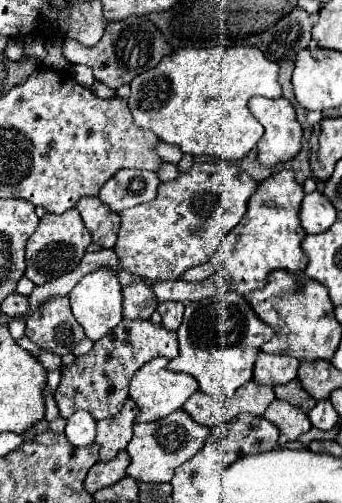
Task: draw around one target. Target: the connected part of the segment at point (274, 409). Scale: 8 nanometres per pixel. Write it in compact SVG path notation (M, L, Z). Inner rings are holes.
M275 400L269 404L265 418L279 428L279 440L277 440L279 448L299 440L299 436L303 436L311 428L311 422L307 420L305 412L281 400Z

